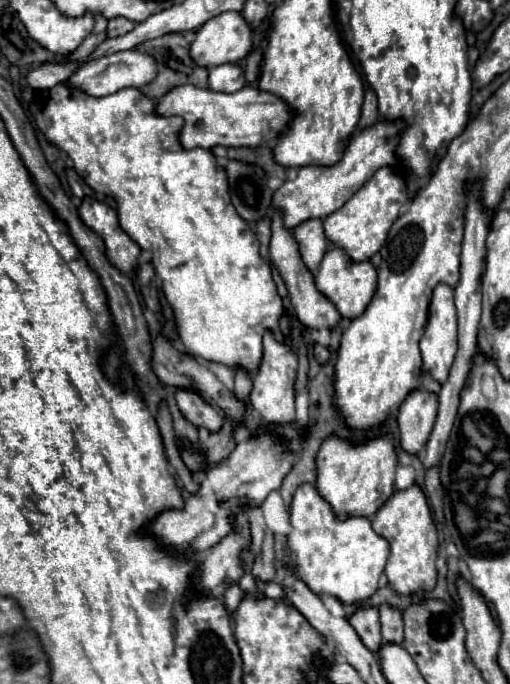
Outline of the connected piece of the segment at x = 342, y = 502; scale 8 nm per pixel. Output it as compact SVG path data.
M330 436L322 442L322 448L316 458L318 480L316 490L330 504L338 520L352 516L366 516L378 512L378 508L394 494L394 474L396 474L396 454L392 436L382 436L368 440L364 444L350 444L336 436Z

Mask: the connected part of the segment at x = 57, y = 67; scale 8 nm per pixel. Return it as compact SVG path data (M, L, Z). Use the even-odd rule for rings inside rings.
M42 64L40 68L36 70L30 70L28 74L28 84L30 88L36 88L36 90L48 90L48 88L54 88L56 84L64 82L80 64Z

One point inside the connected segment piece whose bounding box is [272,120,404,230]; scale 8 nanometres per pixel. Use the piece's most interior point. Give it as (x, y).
(317, 191)

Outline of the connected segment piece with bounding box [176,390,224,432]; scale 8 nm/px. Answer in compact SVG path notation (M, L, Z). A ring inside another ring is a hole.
M178 390L176 402L178 402L180 412L192 426L206 428L208 432L218 432L222 428L224 418L218 414L218 410L214 410L212 406L202 402L202 398L198 394L194 394L192 390Z

